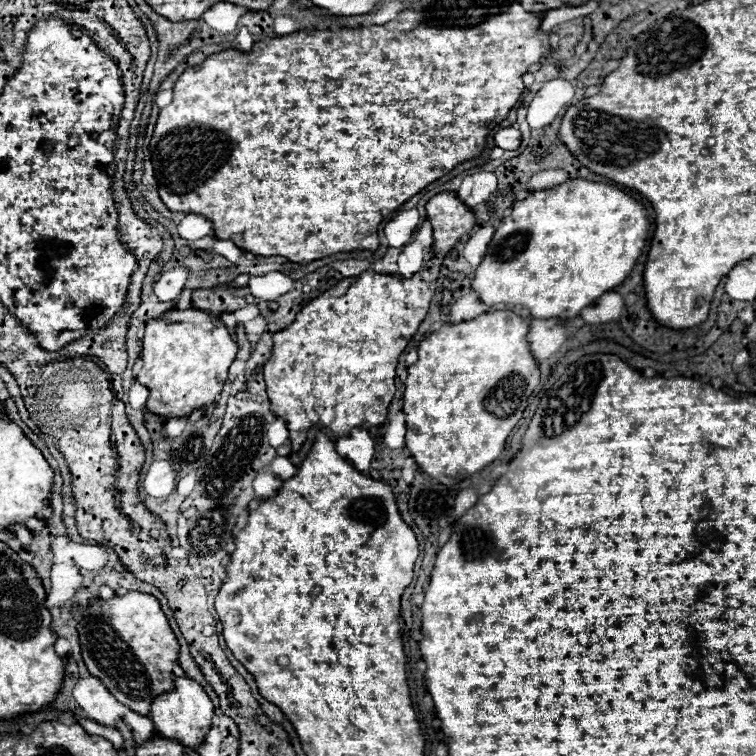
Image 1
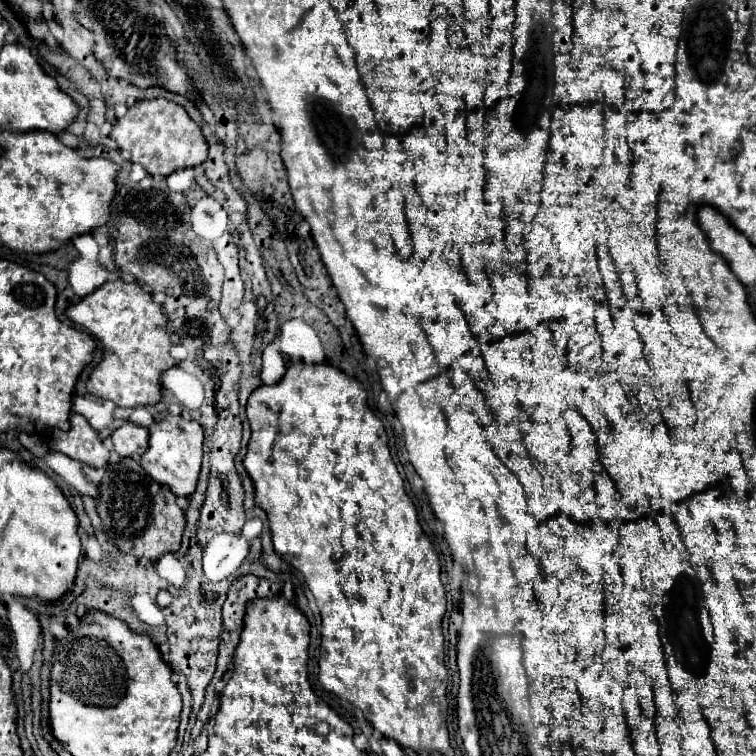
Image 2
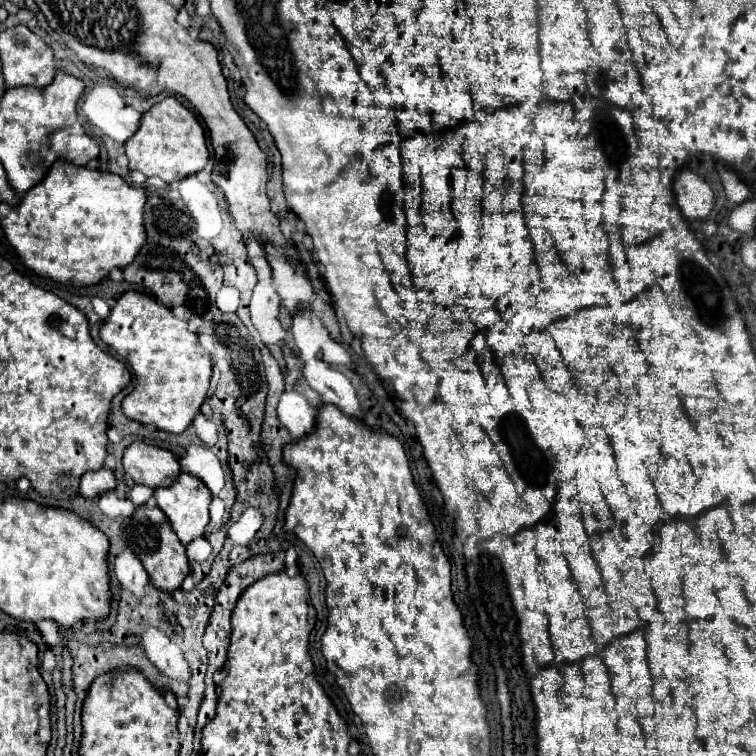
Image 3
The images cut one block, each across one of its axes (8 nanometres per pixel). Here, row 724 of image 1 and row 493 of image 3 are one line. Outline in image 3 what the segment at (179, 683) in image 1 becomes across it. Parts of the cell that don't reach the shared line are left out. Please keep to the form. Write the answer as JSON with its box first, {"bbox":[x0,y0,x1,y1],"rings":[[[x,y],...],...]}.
{"bbox":[154,472,212,546],"rings":[[[182,472],[178,476],[178,480],[168,486],[168,488],[158,488],[154,490],[154,500],[158,504],[158,508],[166,514],[172,530],[176,532],[176,536],[180,538],[180,542],[184,546],[188,546],[192,540],[204,536],[206,532],[206,526],[210,524],[210,514],[208,514],[208,506],[210,506],[210,500],[212,500],[212,494],[210,490],[202,484],[202,480]]]}

